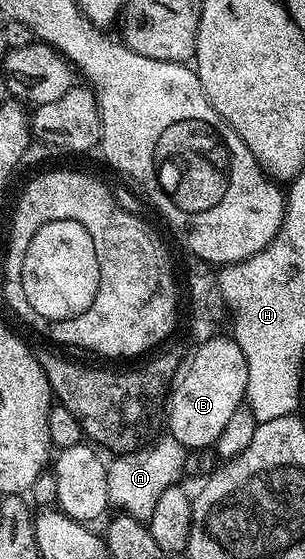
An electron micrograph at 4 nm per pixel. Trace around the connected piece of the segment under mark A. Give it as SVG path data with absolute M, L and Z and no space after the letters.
M169 435L156 438L150 445L144 445L135 452L114 456L107 464L106 482L109 503L128 516L142 521L150 520L162 492L178 484L183 478L188 450Z

